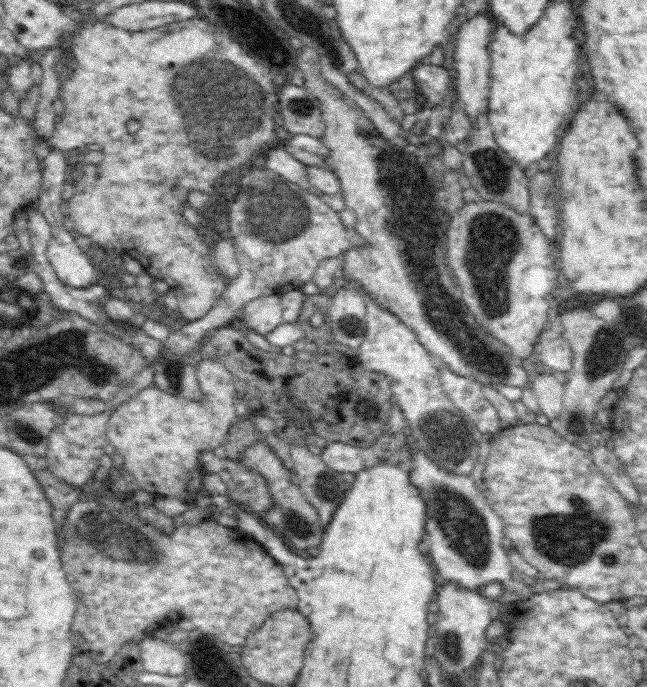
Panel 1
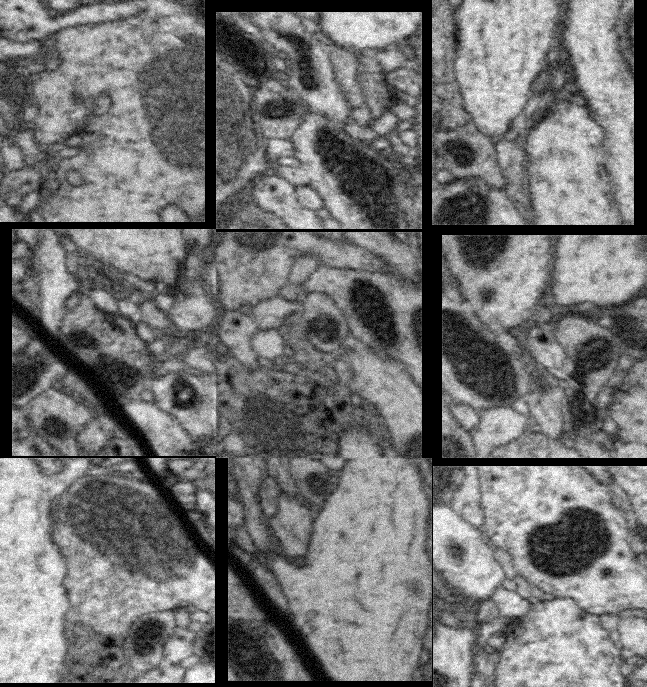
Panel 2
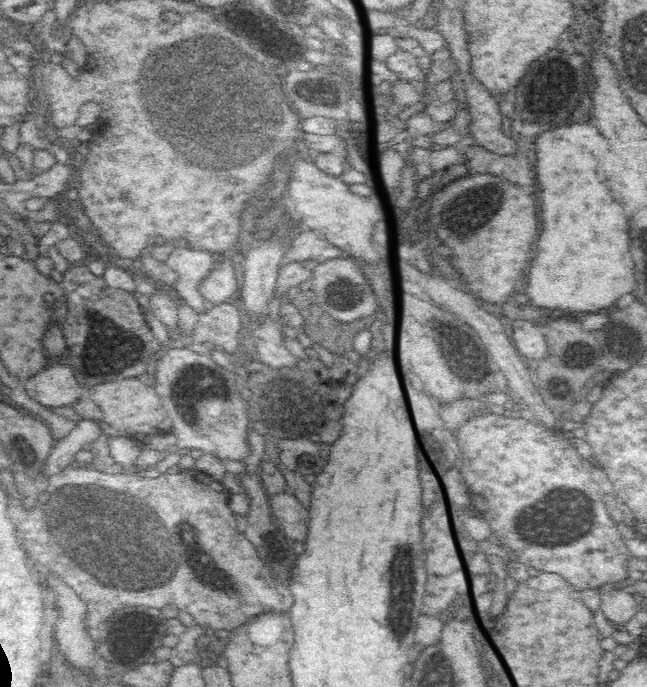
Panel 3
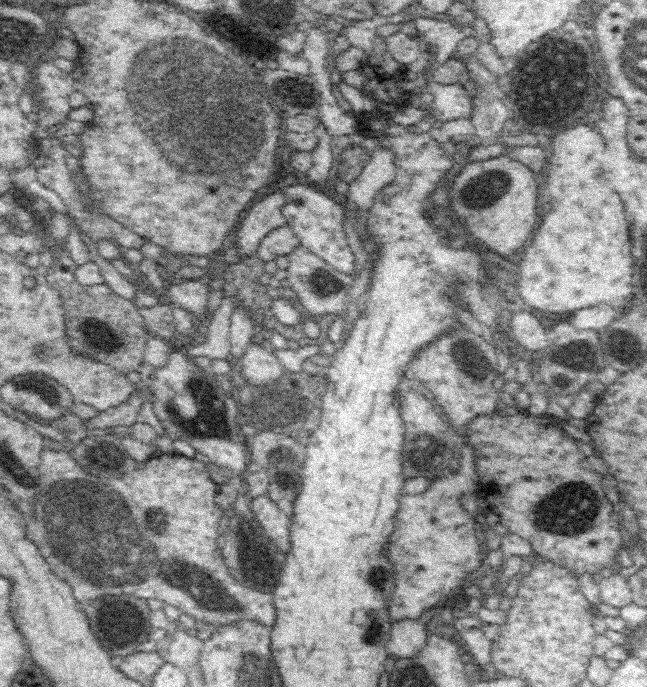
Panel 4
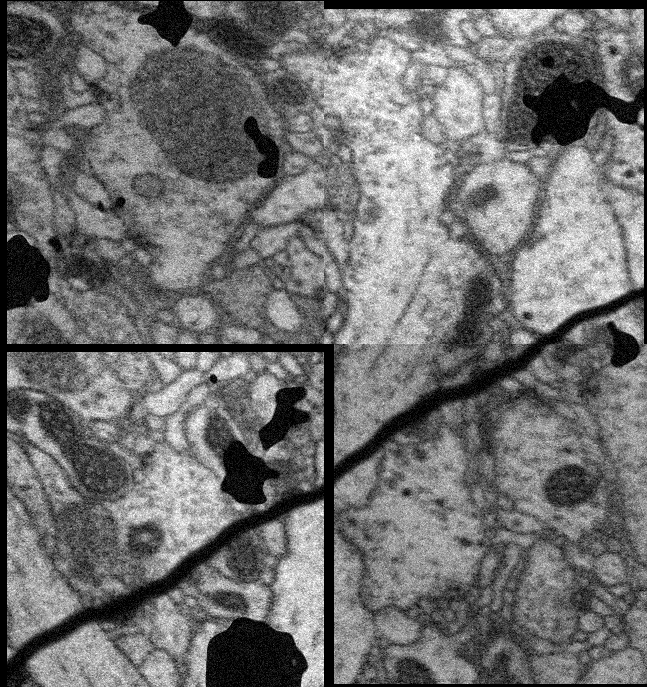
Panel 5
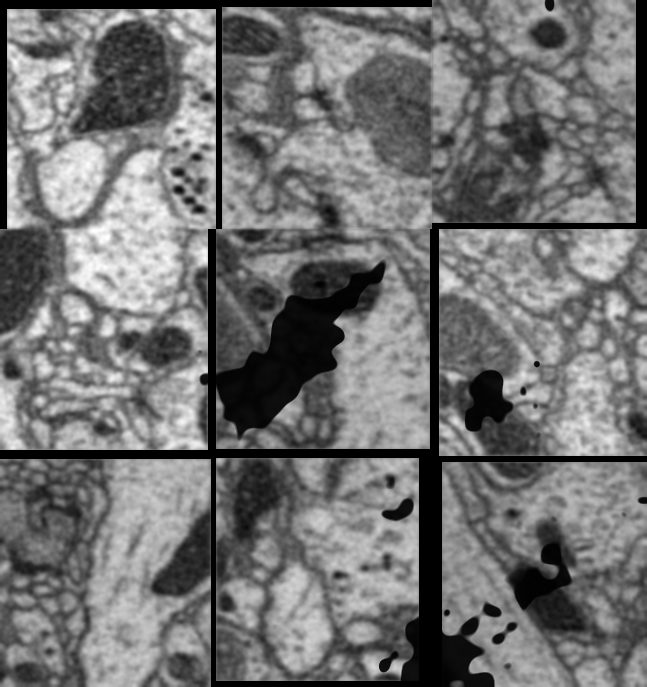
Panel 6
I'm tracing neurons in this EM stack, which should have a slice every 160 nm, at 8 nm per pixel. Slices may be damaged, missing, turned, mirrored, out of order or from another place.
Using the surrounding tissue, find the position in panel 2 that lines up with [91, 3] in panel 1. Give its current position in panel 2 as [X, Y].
[80, 5]

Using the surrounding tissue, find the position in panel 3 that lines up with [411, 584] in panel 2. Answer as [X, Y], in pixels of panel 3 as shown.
[415, 572]

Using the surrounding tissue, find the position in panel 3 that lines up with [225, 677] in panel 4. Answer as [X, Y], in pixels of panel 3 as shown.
[236, 674]

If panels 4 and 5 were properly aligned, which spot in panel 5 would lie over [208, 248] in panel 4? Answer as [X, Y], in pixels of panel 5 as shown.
[218, 256]

